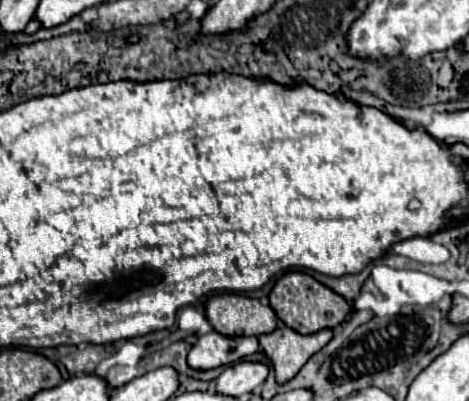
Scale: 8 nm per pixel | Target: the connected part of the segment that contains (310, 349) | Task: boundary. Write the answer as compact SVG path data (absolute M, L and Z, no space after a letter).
M279 327L269 335L259 337L259 345L269 359L275 381L279 385L291 381L301 367L331 341L331 329L313 335L301 335L289 327Z

